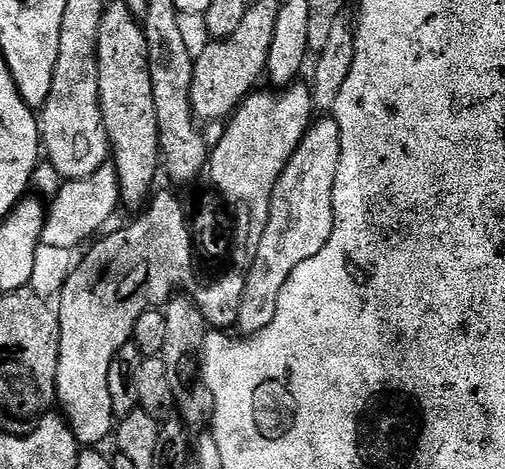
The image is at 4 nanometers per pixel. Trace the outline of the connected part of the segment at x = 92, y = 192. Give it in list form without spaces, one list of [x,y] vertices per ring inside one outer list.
[[[110,162],[103,164],[86,179],[61,183],[50,202],[41,243],[75,251],[82,242],[90,237],[93,239],[102,230],[100,228],[111,218],[121,202],[117,170]]]

